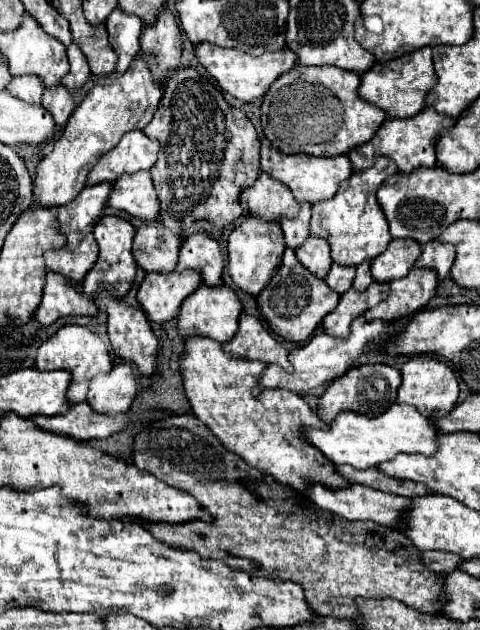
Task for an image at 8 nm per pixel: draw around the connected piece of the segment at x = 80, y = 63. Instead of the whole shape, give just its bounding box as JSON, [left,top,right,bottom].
[62,43,90,91]

